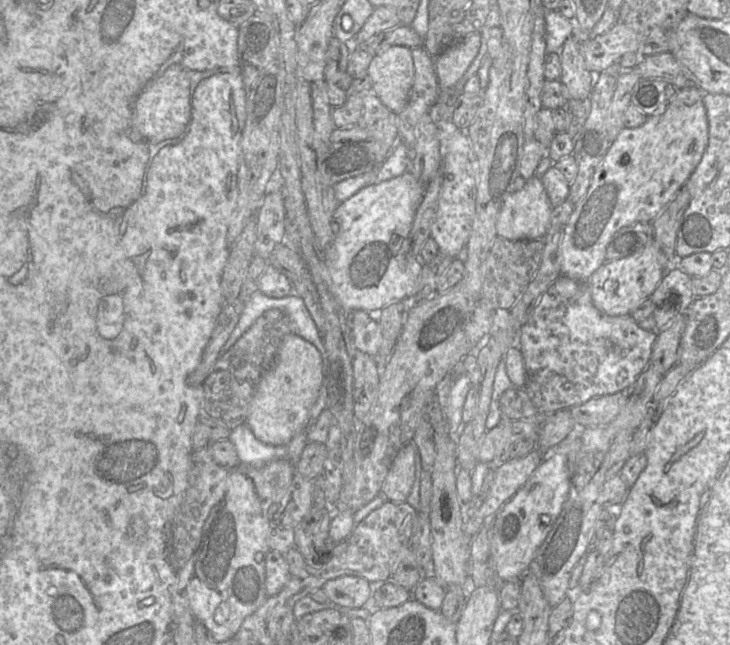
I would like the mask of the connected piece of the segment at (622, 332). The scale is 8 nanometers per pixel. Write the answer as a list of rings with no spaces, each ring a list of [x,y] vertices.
[[[560,276],[541,296],[516,340],[526,370],[524,389],[533,404],[544,414],[580,405],[602,395],[617,393],[632,385],[650,365],[657,334],[643,330],[631,315],[609,316],[593,304],[587,282]]]

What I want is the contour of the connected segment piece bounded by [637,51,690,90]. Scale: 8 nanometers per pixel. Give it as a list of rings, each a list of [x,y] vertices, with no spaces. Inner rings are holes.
[[[670,51],[642,57],[637,69],[642,79],[663,79],[677,90],[690,84],[678,61]]]

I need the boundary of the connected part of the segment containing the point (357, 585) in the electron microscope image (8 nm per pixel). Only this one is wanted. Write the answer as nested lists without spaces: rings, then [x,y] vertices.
[[[341,576],[327,581],[323,587],[328,600],[336,605],[360,608],[370,597],[370,583],[357,576]]]

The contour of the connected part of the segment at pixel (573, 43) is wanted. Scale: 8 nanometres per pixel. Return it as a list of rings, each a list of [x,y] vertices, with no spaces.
[[[574,37],[565,40],[559,53],[561,75],[559,80],[564,85],[571,99],[589,99],[595,74],[590,72],[579,50],[579,43]]]

